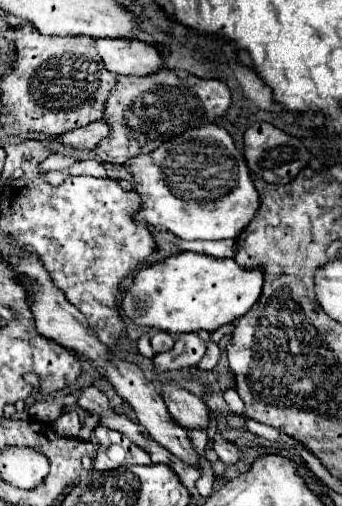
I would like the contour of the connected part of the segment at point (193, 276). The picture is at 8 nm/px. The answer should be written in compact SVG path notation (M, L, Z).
M179 251L161 263L143 267L133 285L121 297L121 309L127 317L151 329L165 333L215 331L247 313L259 299L263 287L261 269L241 269L233 259L215 259L211 255Z

